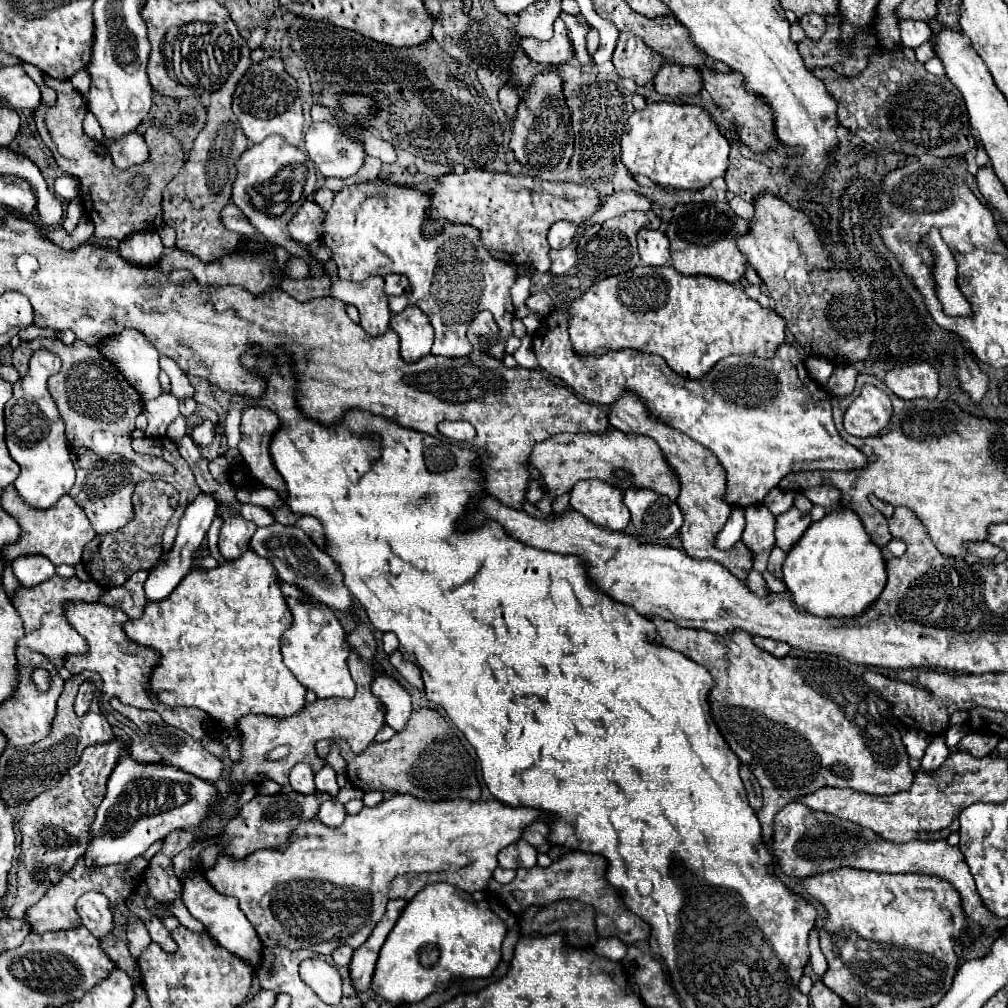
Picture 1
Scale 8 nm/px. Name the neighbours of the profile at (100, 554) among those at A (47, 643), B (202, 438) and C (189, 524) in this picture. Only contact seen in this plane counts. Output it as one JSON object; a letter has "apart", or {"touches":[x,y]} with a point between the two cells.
{"A":{"touches":[97,582]},"B":"apart","C":{"touches":[158,561]}}

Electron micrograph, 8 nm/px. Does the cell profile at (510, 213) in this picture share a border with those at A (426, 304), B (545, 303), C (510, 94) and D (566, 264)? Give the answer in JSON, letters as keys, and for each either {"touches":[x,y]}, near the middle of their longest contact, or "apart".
{"A":{"touches":[462,223]},"B":"apart","C":"apart","D":{"touches":[551,260]}}

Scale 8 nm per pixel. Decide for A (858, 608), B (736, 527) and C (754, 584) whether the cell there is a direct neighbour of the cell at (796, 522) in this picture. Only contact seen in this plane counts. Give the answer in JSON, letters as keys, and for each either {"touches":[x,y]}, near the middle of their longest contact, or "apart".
{"A":{"touches":[800,539]},"B":"apart","C":"apart"}

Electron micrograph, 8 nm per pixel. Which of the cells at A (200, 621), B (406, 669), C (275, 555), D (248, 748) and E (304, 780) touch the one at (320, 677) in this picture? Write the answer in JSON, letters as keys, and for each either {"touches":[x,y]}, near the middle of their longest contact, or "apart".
{"A":{"touches":[280,647]},"B":"apart","C":{"touches":[322,603]},"D":{"touches":[354,682]},"E":"apart"}

